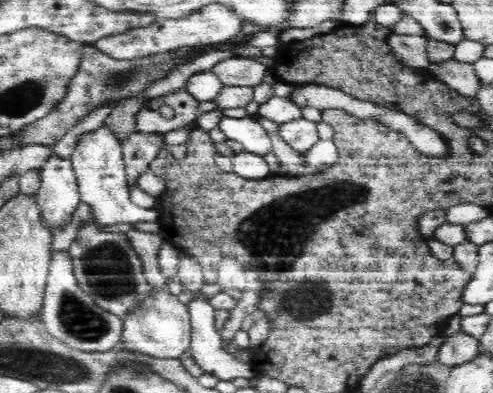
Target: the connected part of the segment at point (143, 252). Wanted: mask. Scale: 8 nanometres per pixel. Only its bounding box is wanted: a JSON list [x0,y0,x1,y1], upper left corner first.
[125,230,166,288]

